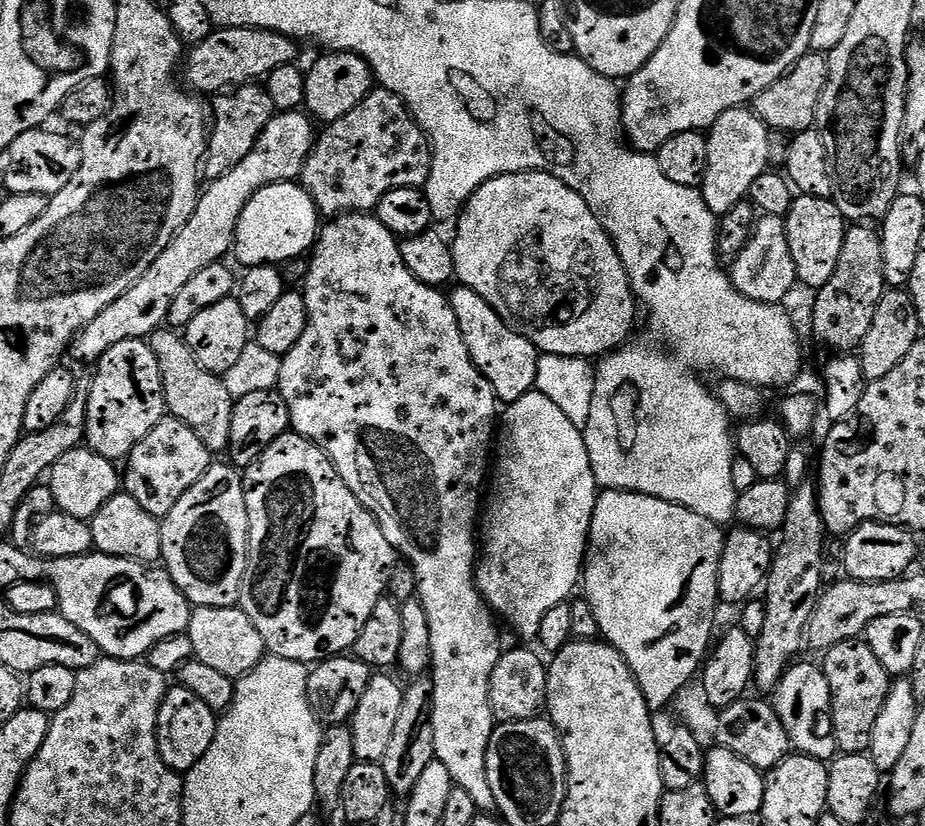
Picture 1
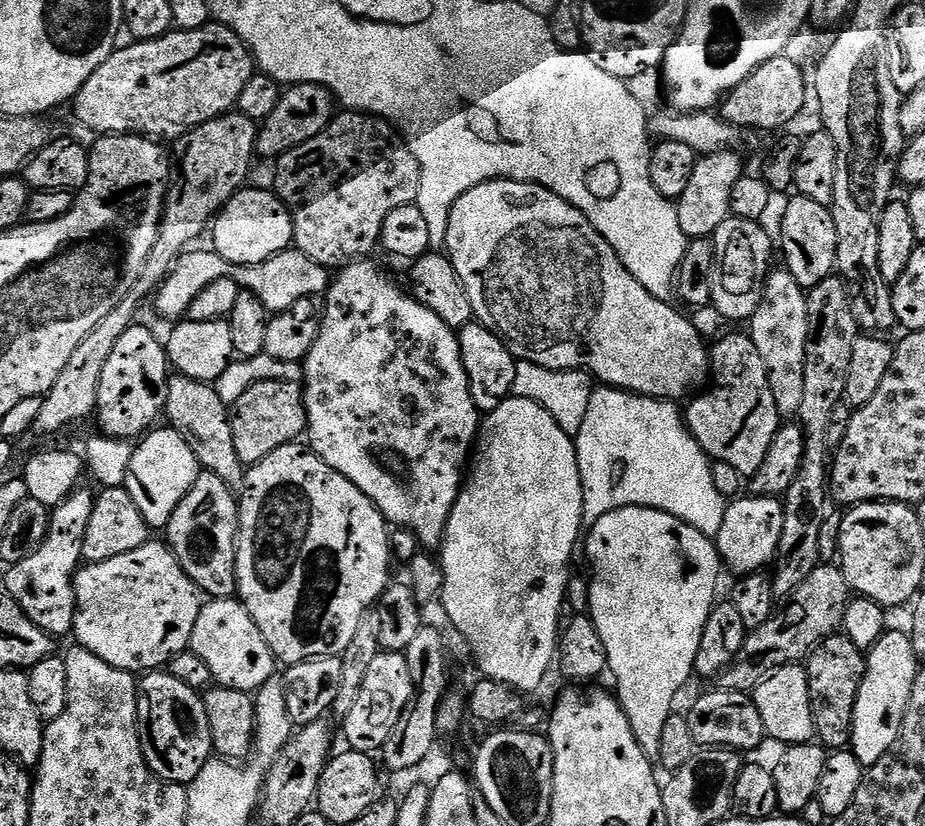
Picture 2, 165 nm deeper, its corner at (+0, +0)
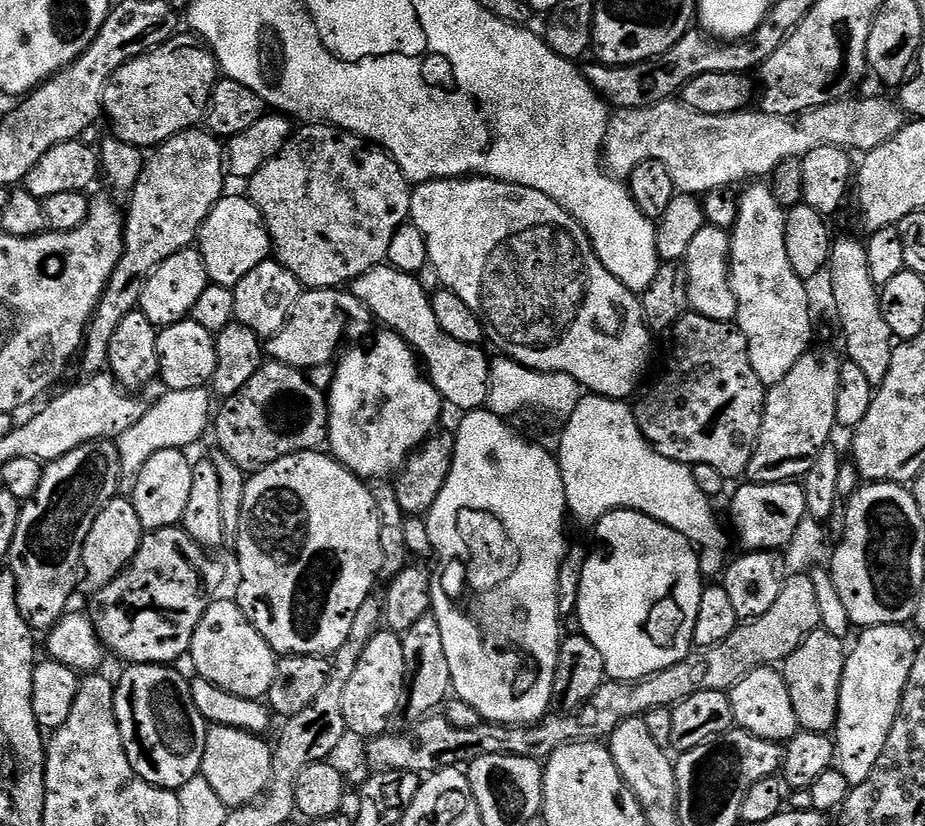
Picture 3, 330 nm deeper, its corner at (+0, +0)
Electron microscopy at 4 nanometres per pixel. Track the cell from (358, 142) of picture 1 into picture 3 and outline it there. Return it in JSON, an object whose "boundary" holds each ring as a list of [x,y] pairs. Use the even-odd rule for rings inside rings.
{"boundary":[[[312,122],[304,129],[297,131],[286,142],[286,146],[274,158],[267,160],[247,181],[248,189],[246,195],[251,200],[252,205],[262,214],[264,224],[268,228],[268,236],[272,239],[272,252],[275,259],[286,270],[294,274],[294,278],[300,280],[305,289],[314,288],[338,288],[343,289],[351,285],[353,280],[357,280],[366,270],[377,268],[385,263],[390,250],[390,241],[394,239],[394,234],[402,225],[409,223],[412,214],[412,190],[413,185],[408,183],[406,174],[394,162],[394,158],[384,149],[373,144],[371,140],[363,140],[361,136],[355,136],[352,132],[345,132],[344,129],[335,127],[323,122]]]}

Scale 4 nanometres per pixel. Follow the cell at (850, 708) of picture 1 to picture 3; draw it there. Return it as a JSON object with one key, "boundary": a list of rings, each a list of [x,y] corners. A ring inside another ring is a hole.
{"boundary":[[[823,626],[816,628],[785,658],[782,671],[784,681],[790,690],[790,702],[794,705],[794,714],[798,714],[798,722],[805,732],[828,734],[835,729],[840,709],[842,694],[842,674],[848,661],[845,641],[839,636],[830,634]]]}

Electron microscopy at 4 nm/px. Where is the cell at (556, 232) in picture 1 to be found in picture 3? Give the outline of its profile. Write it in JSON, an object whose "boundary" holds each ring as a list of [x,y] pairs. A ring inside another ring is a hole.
{"boundary":[[[453,178],[450,180],[431,180],[425,184],[418,184],[412,190],[412,214],[410,222],[422,230],[422,238],[426,238],[428,262],[433,263],[438,270],[441,285],[447,291],[458,294],[470,310],[480,320],[484,328],[487,343],[497,348],[497,353],[503,354],[522,366],[534,368],[539,372],[561,372],[568,374],[580,383],[581,389],[587,390],[593,396],[605,396],[611,400],[627,401],[628,395],[640,384],[648,363],[652,360],[653,331],[644,320],[641,297],[631,292],[598,258],[592,245],[592,239],[586,234],[584,227],[572,217],[558,202],[554,202],[546,194],[533,188],[507,184],[505,180],[490,180],[487,178]]]}

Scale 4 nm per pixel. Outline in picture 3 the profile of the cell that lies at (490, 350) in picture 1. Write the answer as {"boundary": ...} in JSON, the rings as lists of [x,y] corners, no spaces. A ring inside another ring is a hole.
{"boundary":[[[385,262],[378,267],[366,270],[357,280],[353,280],[350,290],[362,306],[371,309],[374,304],[374,316],[381,320],[381,325],[398,333],[416,353],[423,371],[445,405],[457,408],[457,413],[473,412],[475,408],[485,407],[488,403],[488,387],[491,378],[490,356],[483,352],[483,347],[458,342],[458,338],[450,338],[438,326],[438,318],[434,318],[434,310],[430,303],[430,296],[422,290],[419,280],[415,276],[406,274],[402,270],[392,267]]]}

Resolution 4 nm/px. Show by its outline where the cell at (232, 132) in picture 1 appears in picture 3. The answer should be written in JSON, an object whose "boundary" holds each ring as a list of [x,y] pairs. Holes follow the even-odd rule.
{"boundary":[[[200,126],[174,134],[174,138],[159,145],[151,153],[144,165],[144,173],[130,193],[132,201],[128,208],[126,204],[124,256],[108,280],[108,285],[104,287],[96,312],[86,329],[82,353],[78,358],[85,377],[101,375],[108,368],[110,338],[114,338],[114,330],[118,330],[126,314],[139,309],[141,289],[137,285],[148,279],[171,255],[197,243],[200,228],[206,222],[210,210],[225,195],[224,176],[225,145]]]}

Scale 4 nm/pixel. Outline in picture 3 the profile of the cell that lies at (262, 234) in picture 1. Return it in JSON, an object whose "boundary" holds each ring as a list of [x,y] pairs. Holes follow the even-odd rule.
{"boundary":[[[225,194],[212,207],[206,222],[200,228],[198,249],[205,260],[209,281],[235,289],[240,280],[269,259],[272,239],[268,236],[268,228],[264,224],[262,214],[252,205],[247,195]]]}

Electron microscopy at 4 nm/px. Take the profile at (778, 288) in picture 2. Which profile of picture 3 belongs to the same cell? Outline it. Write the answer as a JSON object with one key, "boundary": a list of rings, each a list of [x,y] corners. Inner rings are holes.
{"boundary":[[[756,182],[753,188],[748,188],[738,196],[736,205],[736,224],[730,230],[731,244],[729,246],[728,258],[728,284],[732,287],[732,293],[736,299],[736,318],[735,327],[739,328],[741,334],[746,338],[748,343],[748,353],[750,354],[750,366],[754,366],[754,374],[758,374],[758,378],[766,386],[777,384],[786,378],[786,374],[790,374],[790,370],[794,368],[794,362],[798,362],[798,358],[802,358],[810,350],[808,344],[812,340],[812,308],[808,305],[808,292],[805,281],[800,279],[798,274],[794,274],[794,266],[790,266],[790,258],[786,254],[786,209],[778,204],[778,199],[772,193],[771,187],[764,182]]]}

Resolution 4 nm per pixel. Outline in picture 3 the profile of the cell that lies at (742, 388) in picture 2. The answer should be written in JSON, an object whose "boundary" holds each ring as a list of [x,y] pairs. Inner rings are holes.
{"boundary":[[[694,310],[685,312],[670,329],[672,353],[668,373],[634,404],[636,421],[652,449],[679,464],[705,463],[725,478],[743,477],[762,426],[766,385],[750,366],[748,343],[739,328],[726,320],[706,318]]]}

